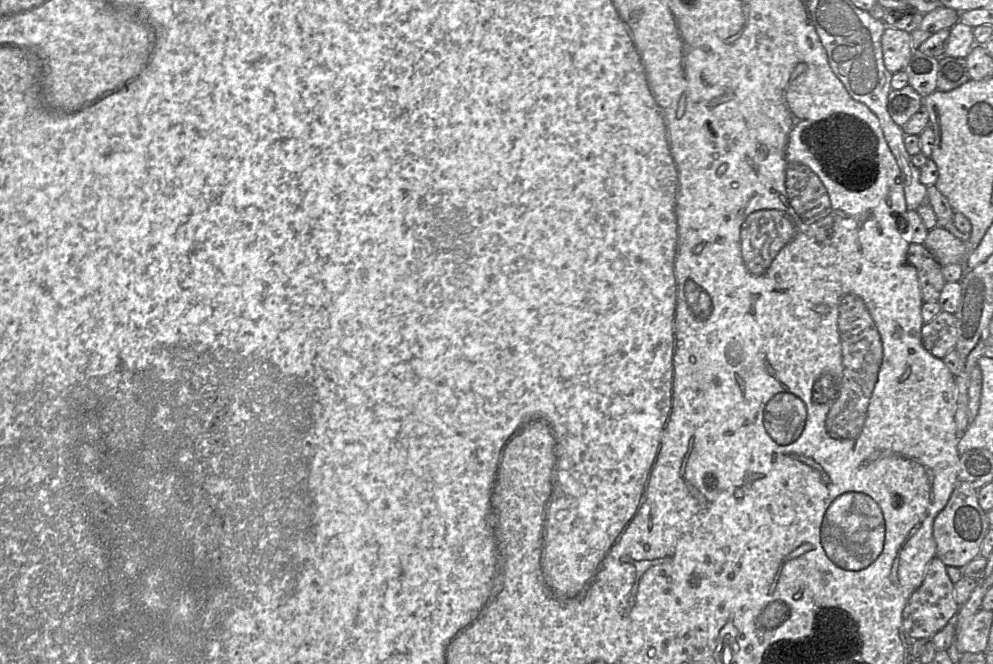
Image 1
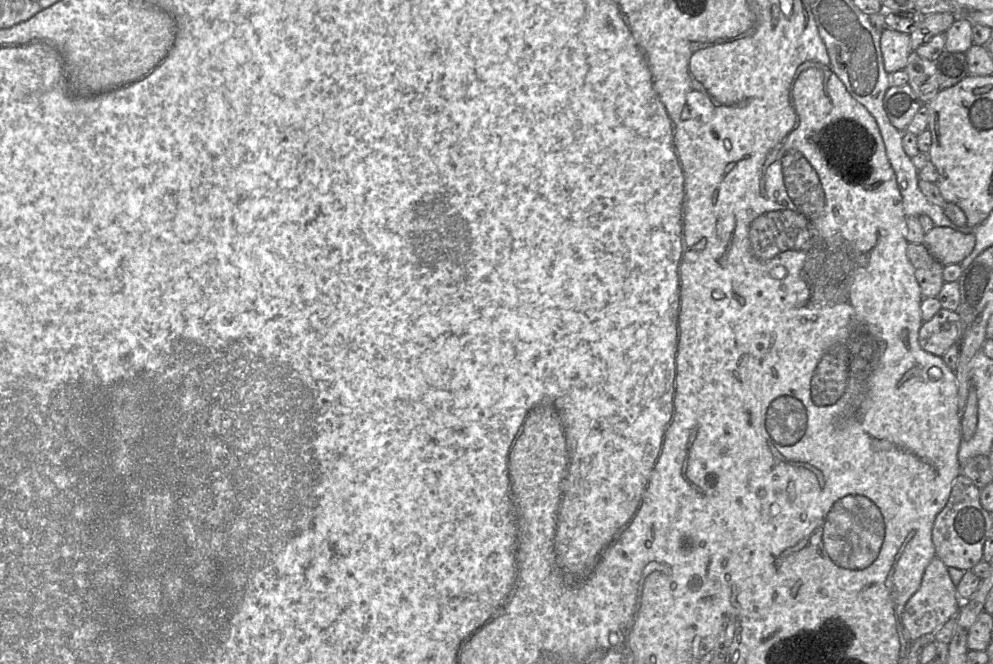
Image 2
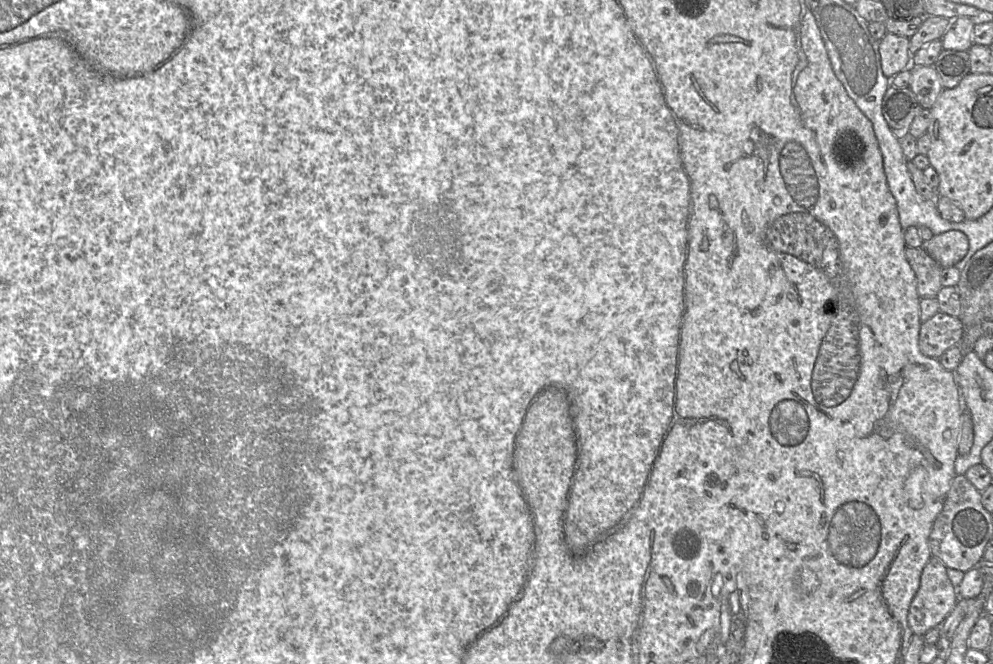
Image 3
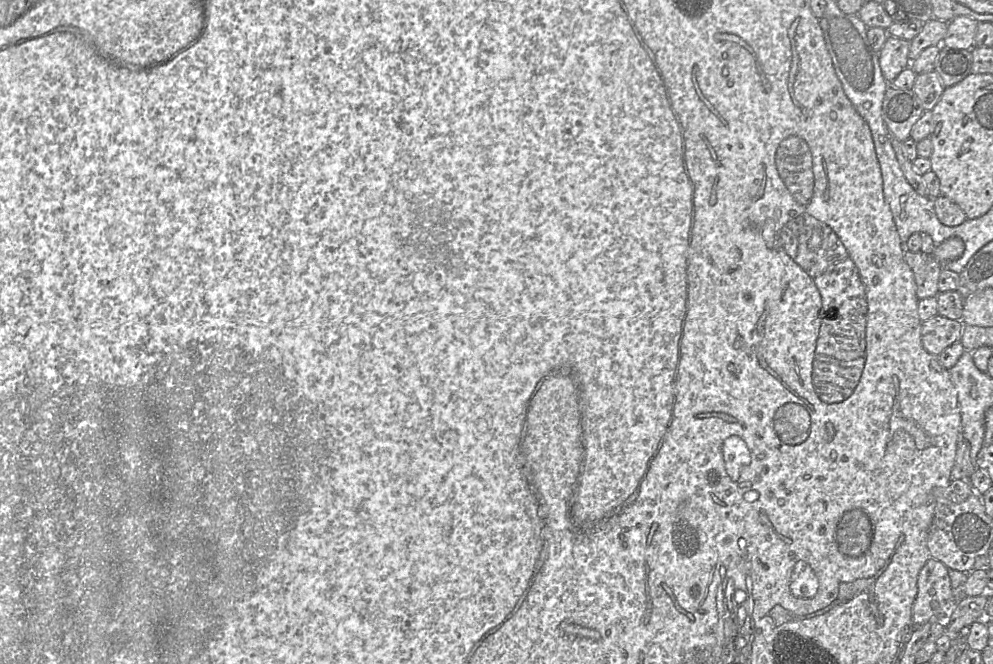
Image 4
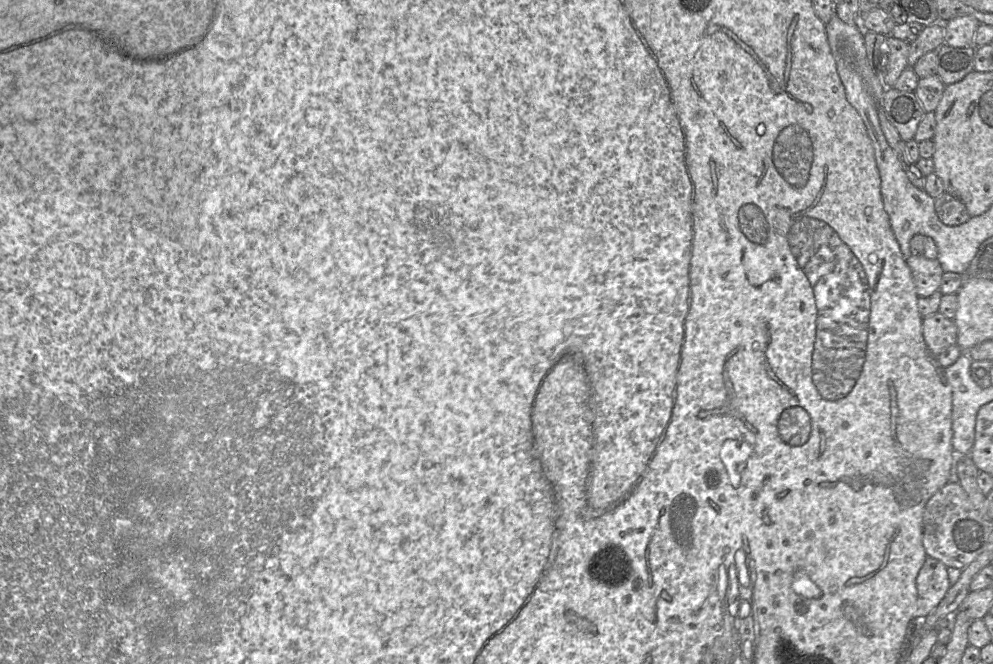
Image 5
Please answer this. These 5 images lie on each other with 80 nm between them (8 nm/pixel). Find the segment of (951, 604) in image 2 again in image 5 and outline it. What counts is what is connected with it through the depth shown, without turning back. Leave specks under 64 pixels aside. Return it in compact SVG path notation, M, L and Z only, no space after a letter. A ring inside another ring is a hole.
M929 556L922 566L916 581L919 623L942 602L951 587L951 583L945 564Z

